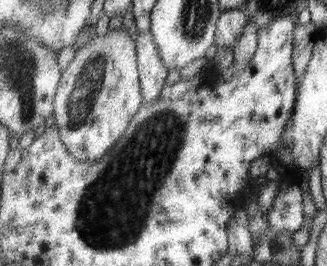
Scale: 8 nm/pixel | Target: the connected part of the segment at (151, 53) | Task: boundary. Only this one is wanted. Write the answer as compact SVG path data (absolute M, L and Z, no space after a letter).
M150 30L137 34L136 41L144 105L161 99L160 94L164 90L164 84L167 84L170 70L161 59L158 45Z

